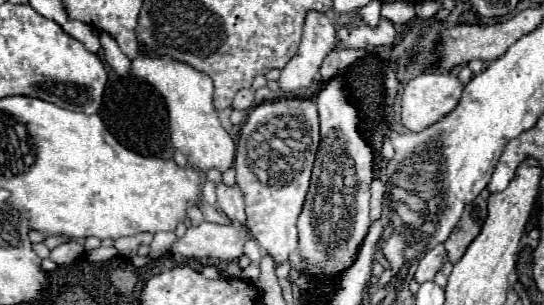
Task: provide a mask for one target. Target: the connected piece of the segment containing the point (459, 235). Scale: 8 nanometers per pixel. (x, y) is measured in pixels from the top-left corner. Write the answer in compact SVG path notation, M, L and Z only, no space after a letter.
M478 196L474 202L470 202L470 206L466 206L466 210L460 218L460 224L454 228L450 238L444 242L444 248L448 252L448 260L452 264L456 264L464 256L466 248L480 234L482 224L486 220L486 214L488 214L486 200L482 196Z

